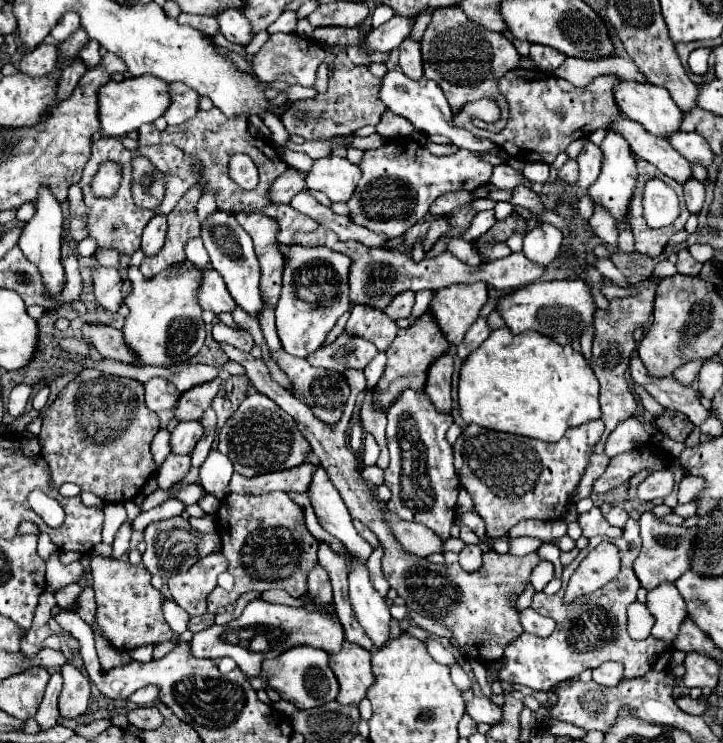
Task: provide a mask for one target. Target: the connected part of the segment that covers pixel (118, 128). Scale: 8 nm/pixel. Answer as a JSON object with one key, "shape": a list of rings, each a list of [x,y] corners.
{"shape":[[[130,77],[124,81],[108,81],[98,91],[98,121],[100,131],[104,131],[106,137],[126,137],[126,133],[136,131],[144,123],[154,123],[170,105],[168,95],[168,83],[152,77]]]}

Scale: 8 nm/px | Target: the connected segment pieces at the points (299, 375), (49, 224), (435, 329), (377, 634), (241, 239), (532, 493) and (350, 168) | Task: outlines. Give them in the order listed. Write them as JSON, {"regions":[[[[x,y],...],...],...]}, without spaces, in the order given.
{"regions":[[[[278,351],[272,357],[278,363],[278,367],[292,379],[292,389],[296,391],[296,397],[300,401],[306,401],[306,405],[312,409],[312,413],[318,419],[322,419],[324,423],[336,423],[342,417],[346,399],[350,395],[350,387],[348,387],[342,373],[332,371],[332,369],[316,369],[316,367],[308,365],[306,359],[290,357],[286,351]]],[[[42,185],[38,189],[38,199],[36,199],[36,215],[24,225],[22,233],[20,233],[20,239],[18,239],[18,247],[22,249],[24,257],[30,259],[40,275],[42,275],[42,281],[44,281],[44,287],[46,287],[46,295],[48,297],[58,297],[58,293],[64,289],[66,285],[66,271],[64,271],[64,265],[62,265],[62,259],[60,259],[60,247],[62,247],[62,209],[60,209],[60,203],[58,199],[50,193],[50,187],[48,185]]],[[[430,311],[422,313],[418,319],[414,319],[414,323],[406,329],[400,329],[398,331],[398,337],[394,337],[394,345],[390,345],[390,349],[386,351],[388,355],[388,365],[378,381],[378,387],[376,387],[376,405],[382,407],[382,409],[388,409],[390,403],[396,399],[396,395],[406,389],[406,387],[412,387],[412,389],[422,389],[424,383],[426,383],[426,371],[430,367],[430,363],[440,357],[442,353],[446,353],[450,347],[450,343],[446,341],[442,329],[438,327],[434,315]]],[[[352,555],[350,559],[350,601],[356,619],[374,641],[376,647],[384,647],[390,633],[390,607],[386,599],[374,589],[366,561]]],[[[216,211],[202,225],[202,241],[204,241],[206,251],[210,253],[210,265],[222,275],[236,305],[242,307],[248,315],[258,317],[264,301],[260,295],[260,265],[258,265],[250,235],[238,225],[234,215],[224,213],[224,211]]],[[[594,419],[568,429],[556,443],[542,443],[538,439],[490,431],[478,425],[464,427],[454,443],[454,467],[486,523],[486,537],[506,537],[522,519],[560,519],[566,513],[570,493],[586,469],[588,453],[598,443],[602,431],[604,423]]],[[[342,157],[316,159],[306,173],[306,189],[316,189],[328,195],[330,201],[348,201],[360,181],[360,169]]]]}

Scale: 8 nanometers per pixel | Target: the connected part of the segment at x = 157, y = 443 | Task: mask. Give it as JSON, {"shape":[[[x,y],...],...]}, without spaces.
{"shape":[[[160,429],[160,433],[154,437],[152,441],[152,455],[156,459],[156,465],[160,467],[160,463],[166,459],[166,455],[170,453],[170,431]]]}

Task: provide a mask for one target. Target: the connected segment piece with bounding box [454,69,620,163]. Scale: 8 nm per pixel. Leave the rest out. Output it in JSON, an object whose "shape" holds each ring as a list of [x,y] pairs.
{"shape":[[[512,69],[508,71],[502,81],[498,81],[500,93],[510,103],[510,117],[508,125],[500,133],[490,133],[476,129],[472,125],[472,117],[476,111],[492,111],[492,99],[480,99],[476,103],[464,105],[460,113],[454,113],[454,125],[466,129],[478,137],[488,137],[496,141],[498,147],[504,147],[510,157],[520,161],[542,161],[552,163],[560,151],[564,151],[574,139],[582,139],[596,129],[602,129],[614,119],[620,111],[612,95],[612,87],[618,81],[614,75],[596,77],[590,85],[578,89],[570,85],[566,79],[560,79],[552,73],[530,71],[530,69]]]}

